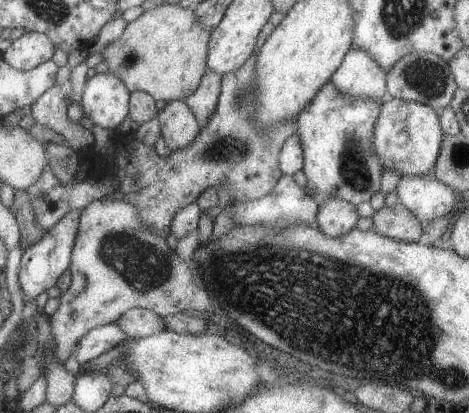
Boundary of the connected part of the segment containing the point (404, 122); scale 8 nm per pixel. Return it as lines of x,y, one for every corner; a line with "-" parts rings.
387,97
380,106
380,116
376,120
372,152
380,158
385,171
396,169
404,176
419,176
433,173
438,155
443,146
444,132
439,113
427,104

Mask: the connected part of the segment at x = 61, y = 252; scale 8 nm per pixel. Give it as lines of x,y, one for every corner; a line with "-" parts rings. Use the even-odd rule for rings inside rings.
79,210
68,212
56,226
50,229
50,234
40,244
36,244
34,248
23,253
19,278
24,290
25,301
32,300
36,303
36,298
40,294
54,288
60,276
72,268
72,251
79,236
79,216
81,214

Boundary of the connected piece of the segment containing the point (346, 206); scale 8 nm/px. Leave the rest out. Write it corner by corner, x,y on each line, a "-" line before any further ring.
331,198
319,206
316,222
326,236
336,238
357,227
360,217
357,206
347,200

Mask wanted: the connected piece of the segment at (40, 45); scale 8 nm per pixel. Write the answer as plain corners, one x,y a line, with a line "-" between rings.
27,31
24,36
12,43
5,56
15,68
32,71
48,60
55,59
57,52
55,41
50,36

